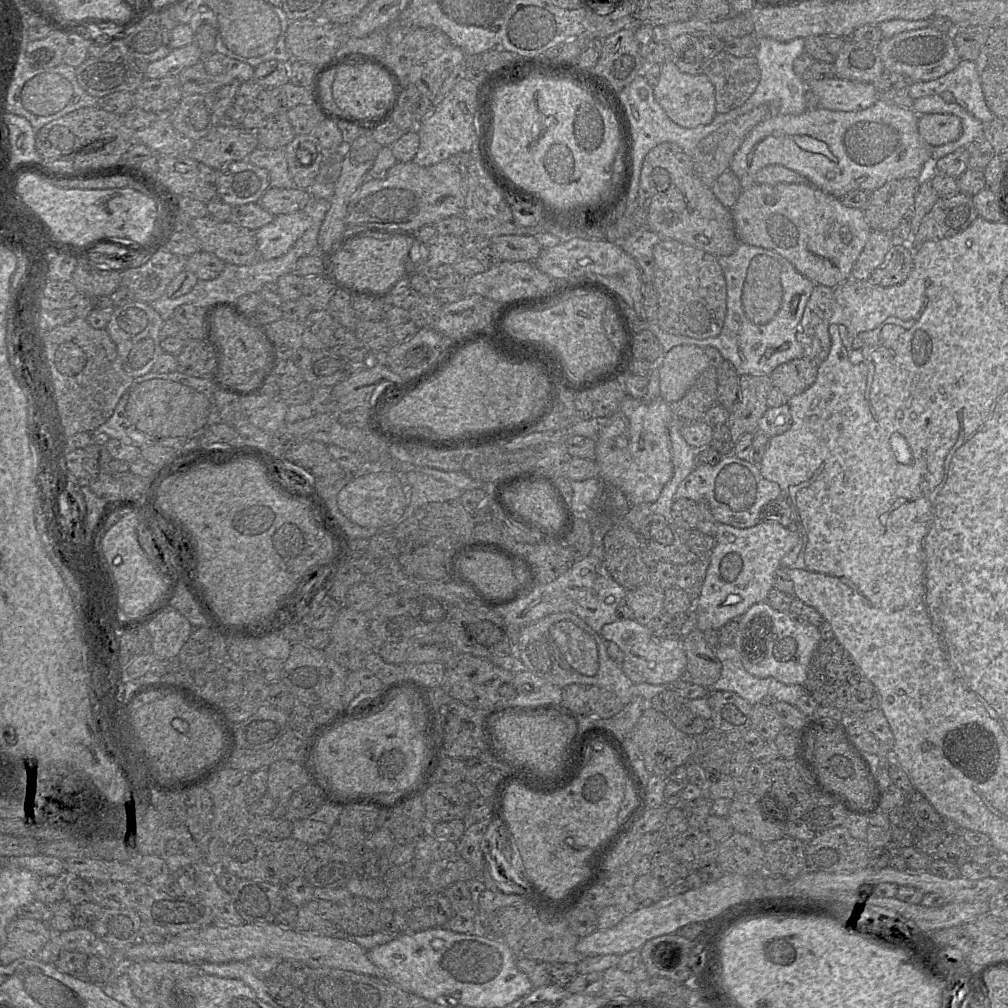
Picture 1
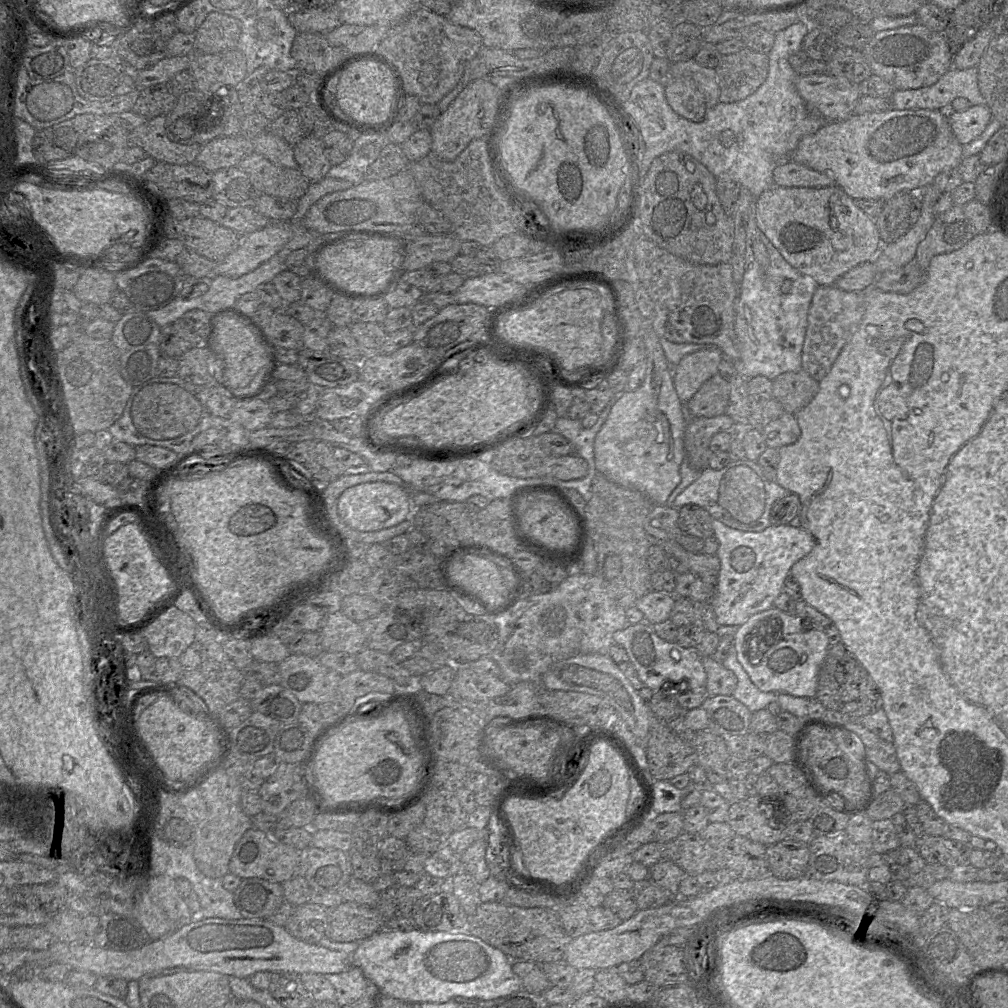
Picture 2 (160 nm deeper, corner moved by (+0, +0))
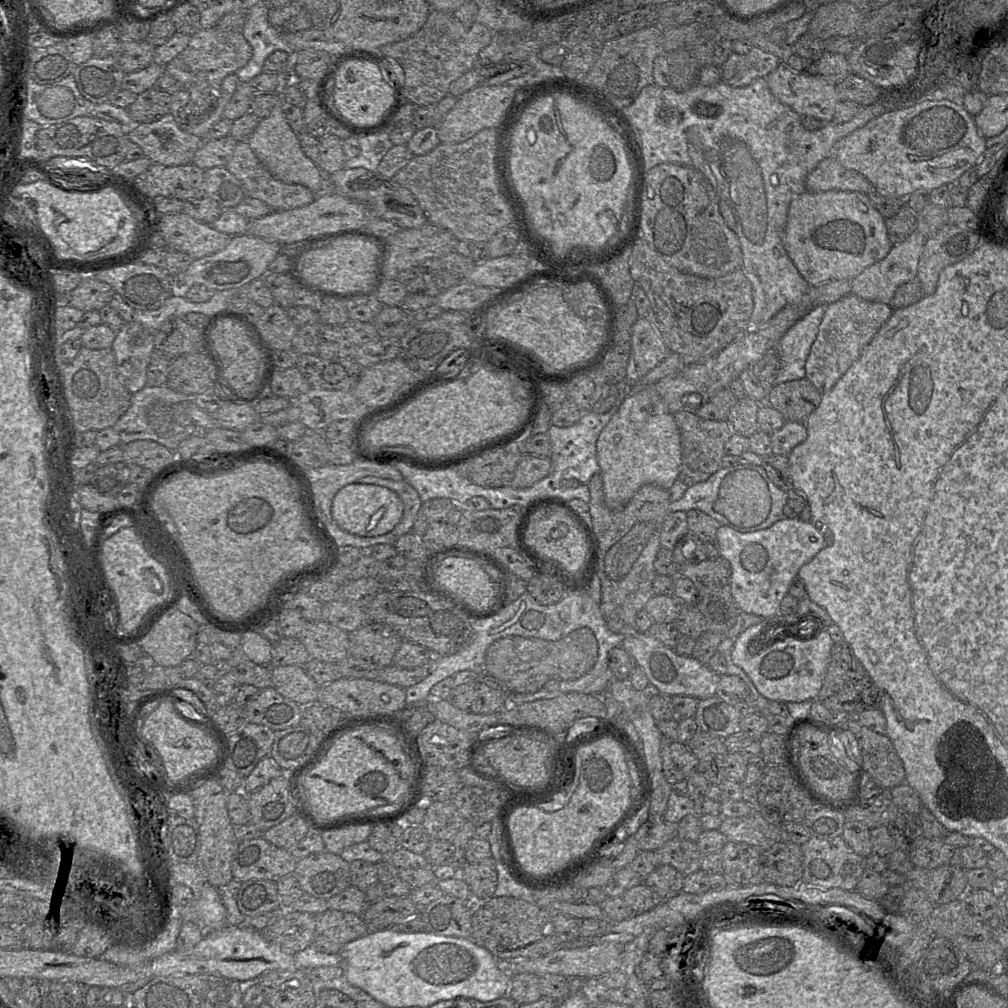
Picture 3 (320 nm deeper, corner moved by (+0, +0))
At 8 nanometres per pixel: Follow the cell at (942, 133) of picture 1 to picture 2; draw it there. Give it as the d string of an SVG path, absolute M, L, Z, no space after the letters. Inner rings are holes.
M986 104L972 105L963 111L948 111L947 116L951 131L962 145L979 137L992 119Z

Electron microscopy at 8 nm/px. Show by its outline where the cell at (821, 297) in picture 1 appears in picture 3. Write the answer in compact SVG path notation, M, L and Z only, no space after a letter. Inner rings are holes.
M851 293L828 304L805 364L806 378L822 395L830 391L861 356L892 313L889 304L867 301Z

